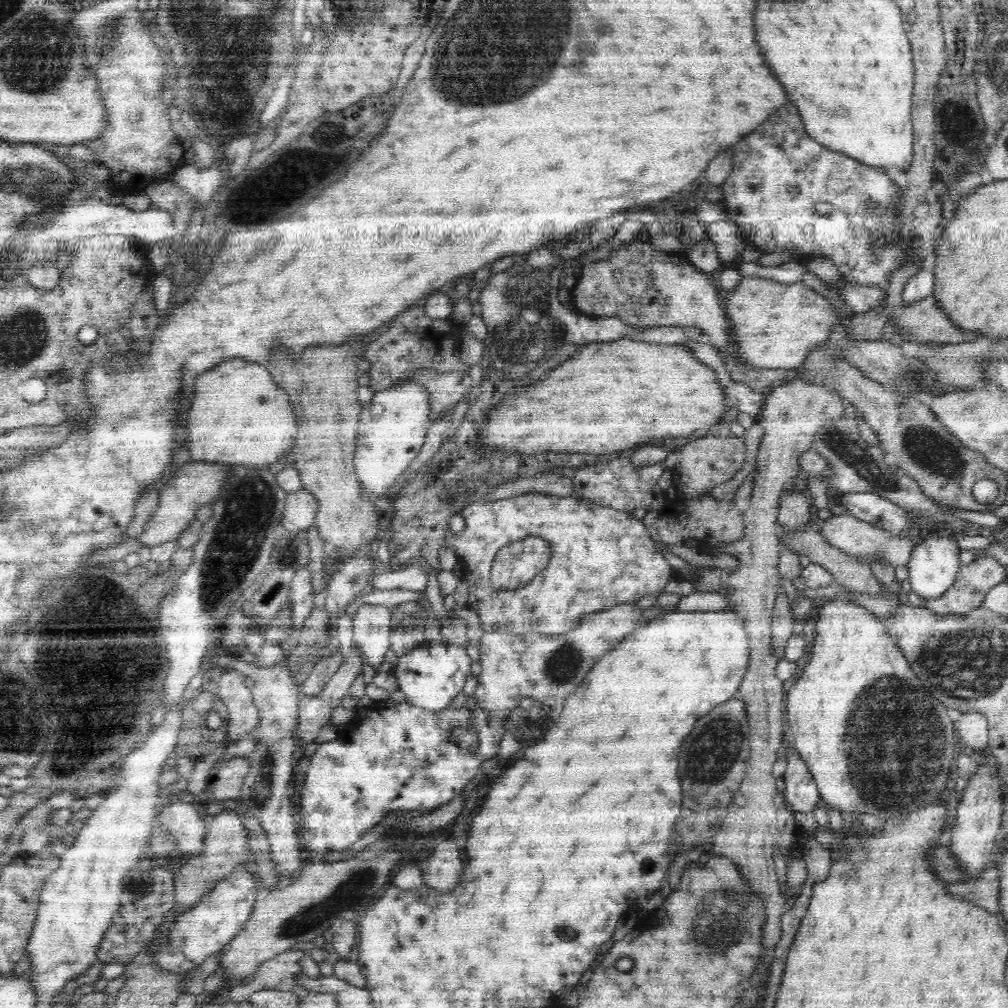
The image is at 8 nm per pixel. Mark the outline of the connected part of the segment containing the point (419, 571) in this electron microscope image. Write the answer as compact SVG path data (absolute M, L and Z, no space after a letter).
M413 561L400 571L377 571L377 573L372 576L367 591L401 588L422 593L425 592L424 589L428 582L428 576L426 575L426 571L422 569L421 561L419 563Z

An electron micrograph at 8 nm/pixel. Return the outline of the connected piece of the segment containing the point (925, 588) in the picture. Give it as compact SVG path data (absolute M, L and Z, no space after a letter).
M926 533L923 541L914 546L912 556L907 564L909 568L909 578L906 589L916 592L922 600L930 598L940 598L942 594L954 584L959 574L959 553L958 545L954 541L954 536L941 536L936 533Z

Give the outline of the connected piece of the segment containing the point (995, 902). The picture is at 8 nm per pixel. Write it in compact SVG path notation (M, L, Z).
M984 878L974 881L959 881L948 886L948 892L960 900L966 898L974 902L978 908L983 908L992 914L999 914L999 880L987 880Z

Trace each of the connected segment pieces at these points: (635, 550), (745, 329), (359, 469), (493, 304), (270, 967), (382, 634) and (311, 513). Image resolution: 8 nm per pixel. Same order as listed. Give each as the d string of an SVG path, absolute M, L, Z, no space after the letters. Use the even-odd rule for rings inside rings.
M538 492L518 494L496 502L482 499L469 502L460 515L465 520L465 528L460 534L451 529L446 532L445 545L453 549L462 565L463 578L468 583L468 608L472 608L481 619L481 627L489 632L508 632L515 635L538 633L539 635L562 634L574 630L576 622L584 614L605 611L622 603L635 603L642 596L662 592L672 579L673 568L668 560L656 549L642 520L636 519L632 511L614 510L609 506L598 506L585 500L580 503L578 495L560 498L551 494L534 495ZM527 536L538 536L550 542L552 558L546 570L532 579L526 586L516 590L493 590L490 575L495 554L507 544L520 541Z
M742 277L734 292L723 293L723 302L728 303L728 323L739 360L755 368L782 368L793 373L816 346L829 344L828 334L841 321L835 307L802 281L786 284Z
M402 382L374 393L372 399L362 405L361 412L354 472L369 497L374 498L374 502L385 503L384 500L391 497L390 492L399 485L400 476L423 448L430 426L429 394L419 384Z
M542 246L540 250L523 256L522 262L510 266L506 272L494 274L489 284L480 292L482 317L487 326L486 348L490 366L500 370L506 380L516 380L536 366L550 360L562 346L567 344L586 345L592 342L610 342L622 338L644 341L652 338L647 328L632 328L618 317L594 318L578 314L565 308L557 298L557 290L562 287L560 273L564 260Z
M310 946L286 950L286 952L282 952L282 954L274 956L274 958L270 958L270 960L262 962L260 968L258 968L258 972L249 981L236 984L230 983L226 986L224 992L226 992L231 1001L236 1003L248 1000L250 995L254 994L254 992L258 992L258 990L282 990L284 992L294 993L298 999L304 1000L310 994L310 991L300 985L294 978L302 973L299 962L308 955L310 955Z
M360 604L353 612L353 639L375 671L384 662L385 654L391 652L391 608L384 605Z
M302 488L288 493L279 531L287 536L306 533L307 528L314 525L316 512L318 512L318 501L310 491Z

